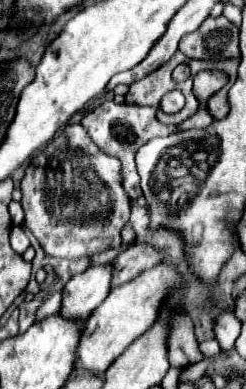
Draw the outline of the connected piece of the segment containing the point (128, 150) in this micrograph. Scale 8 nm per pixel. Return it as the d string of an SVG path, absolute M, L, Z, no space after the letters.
M107 100L99 104L95 110L85 114L81 124L87 128L91 140L109 156L115 156L121 160L121 176L123 176L123 188L129 194L131 200L141 196L141 186L139 186L139 174L135 168L135 152L149 142L151 138L157 136L169 136L173 134L173 126L161 124L155 116L153 108L143 108L143 106L133 106L133 104L117 104L113 100Z

